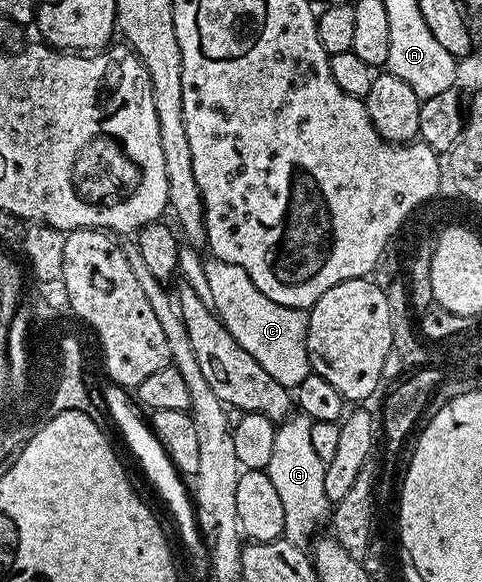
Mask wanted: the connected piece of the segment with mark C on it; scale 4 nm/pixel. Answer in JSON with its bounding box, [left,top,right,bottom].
[204,257,310,389]

